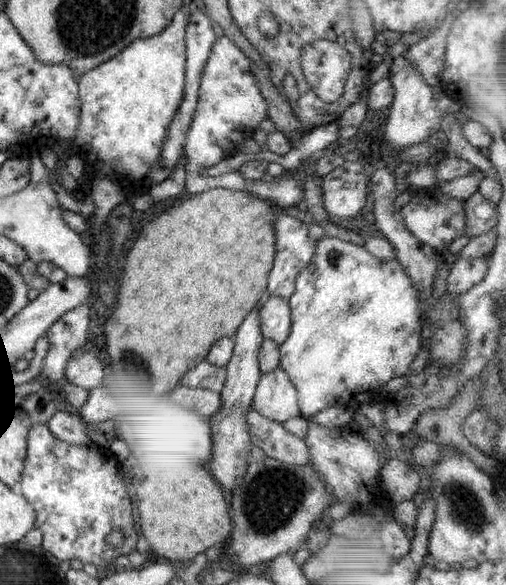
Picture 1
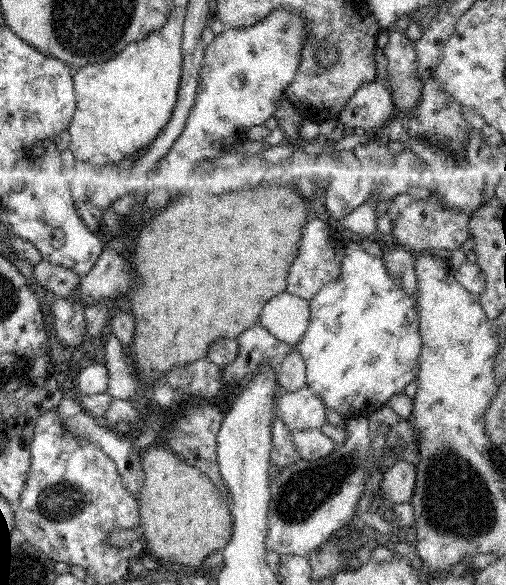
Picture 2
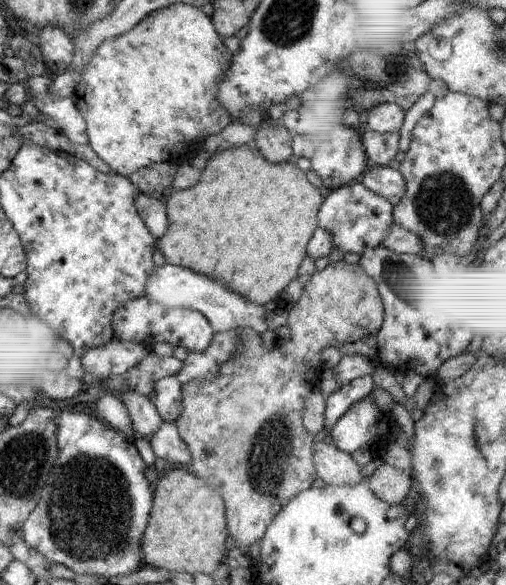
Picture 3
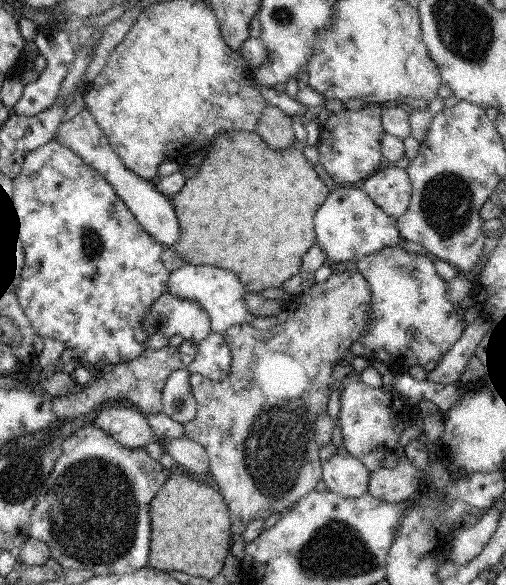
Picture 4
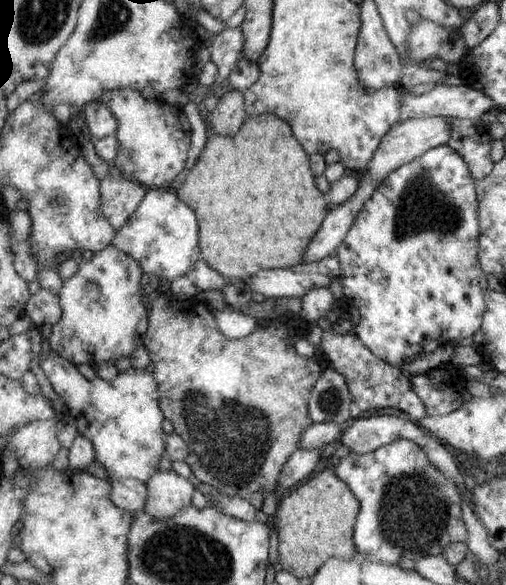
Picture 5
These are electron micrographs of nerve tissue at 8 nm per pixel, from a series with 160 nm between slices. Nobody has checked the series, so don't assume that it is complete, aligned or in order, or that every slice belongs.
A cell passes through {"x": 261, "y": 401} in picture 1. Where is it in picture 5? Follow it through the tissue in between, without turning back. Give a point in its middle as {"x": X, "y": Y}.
{"x": 170, "y": 491}

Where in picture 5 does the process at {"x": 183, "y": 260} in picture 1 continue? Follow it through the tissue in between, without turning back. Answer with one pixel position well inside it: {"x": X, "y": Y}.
{"x": 256, "y": 199}

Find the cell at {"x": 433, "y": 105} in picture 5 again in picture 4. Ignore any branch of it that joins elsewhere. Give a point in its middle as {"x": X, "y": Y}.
{"x": 55, "y": 46}

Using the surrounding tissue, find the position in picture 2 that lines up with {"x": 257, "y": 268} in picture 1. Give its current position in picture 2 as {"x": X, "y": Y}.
{"x": 265, "y": 271}

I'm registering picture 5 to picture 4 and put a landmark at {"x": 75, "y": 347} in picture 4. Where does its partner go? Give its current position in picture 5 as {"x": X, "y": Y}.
{"x": 432, "y": 348}

